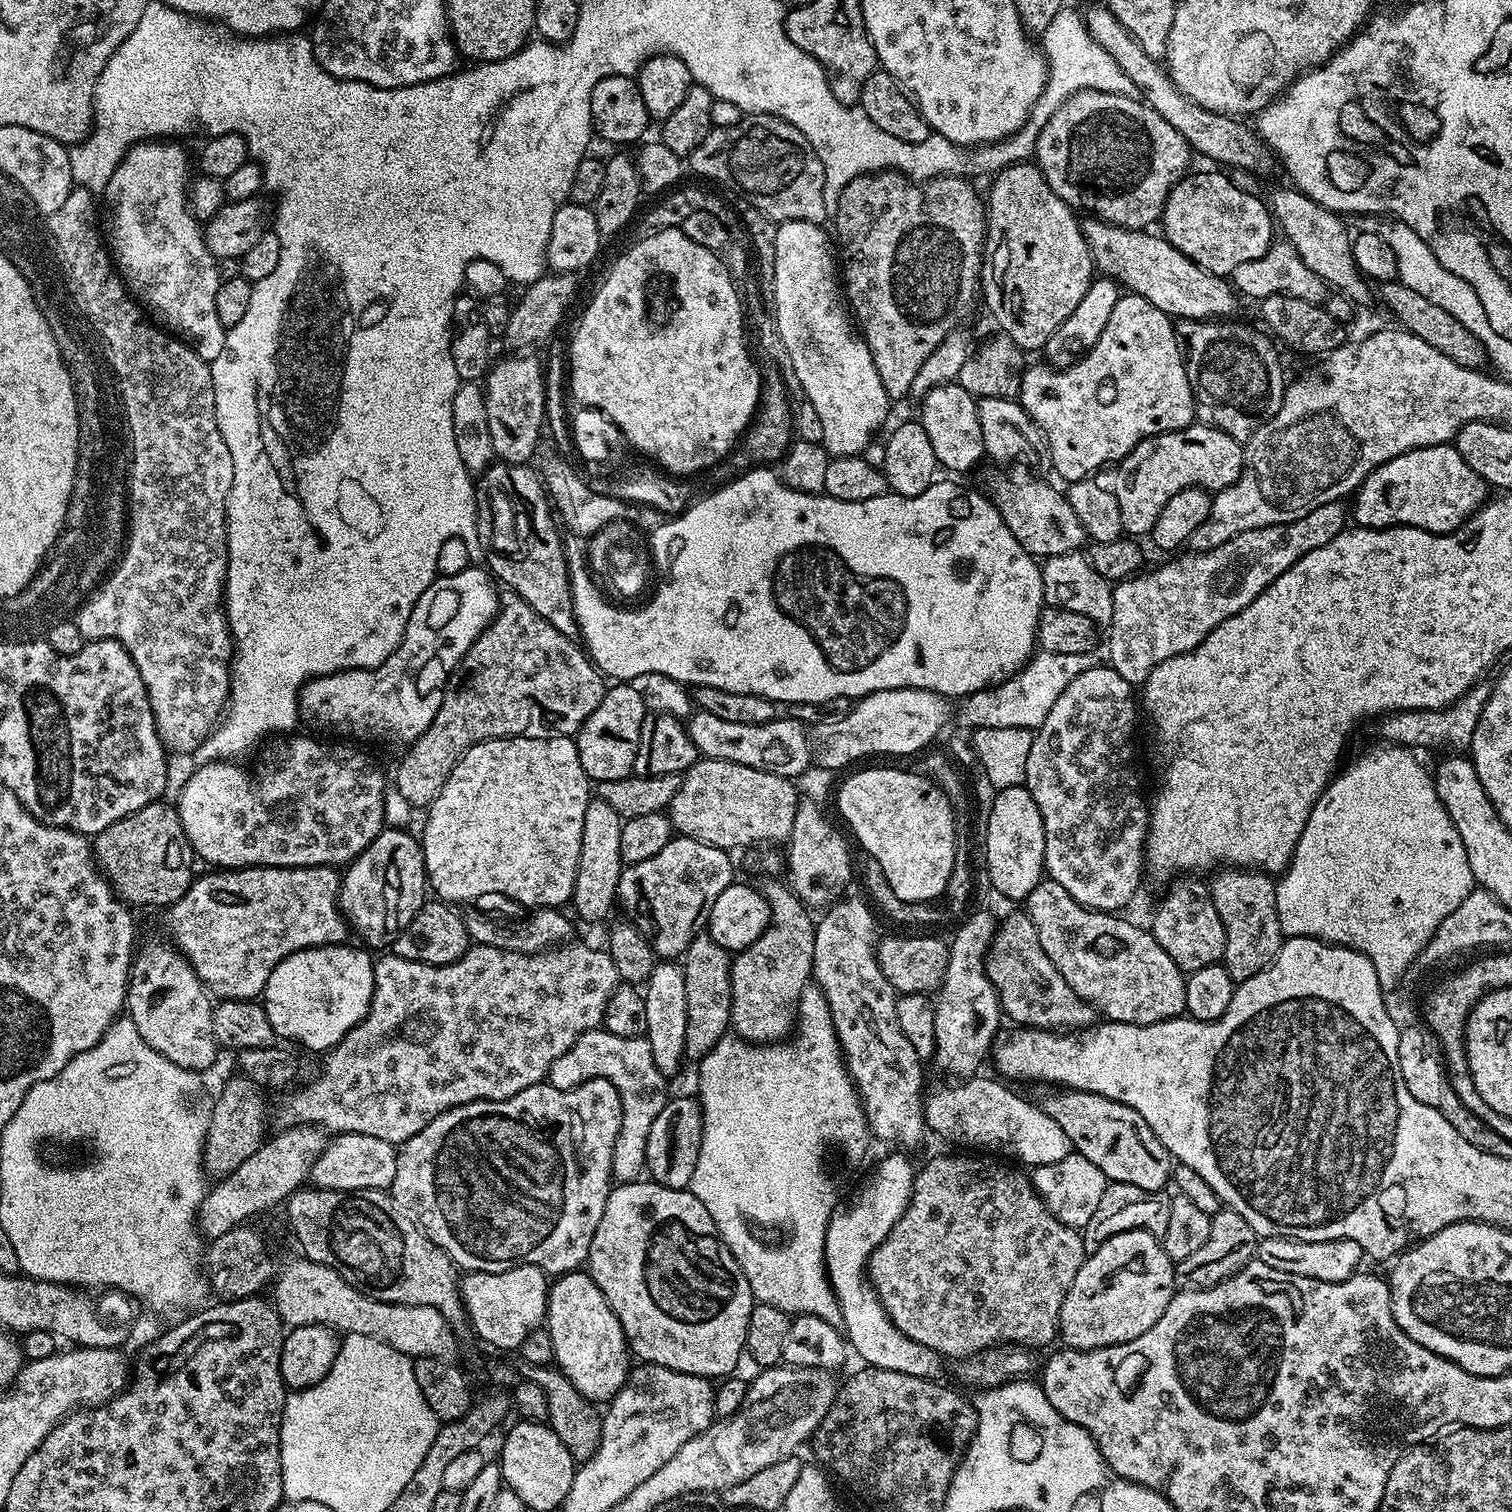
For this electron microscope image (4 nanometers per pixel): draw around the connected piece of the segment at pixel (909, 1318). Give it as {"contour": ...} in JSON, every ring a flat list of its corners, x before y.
{"contour":[[936,1156,928,1165,923,1169,922,1167,917,1171,916,1181,912,1186,912,1196,908,1199,908,1209,902,1214,902,1218,898,1218,898,1222,894,1222,894,1226,883,1242,872,1251,871,1256,868,1258,868,1267,866,1275,872,1281,872,1286,875,1288,878,1298,882,1302,882,1306,886,1314,894,1322,894,1326,898,1326,898,1330,902,1330,902,1334,906,1334,906,1338,910,1338,914,1342,918,1342,920,1347,929,1348,934,1350,941,1357,956,1356,955,1358,963,1358,965,1356,973,1356,979,1352,985,1352,988,1348,997,1346,1029,1346,1028,1344,1048,1344,1053,1339,1054,1341,1058,1336,1058,1329,1060,1326,1060,1311,1062,1310,1062,1302,1066,1298,1066,1290,1070,1290,1070,1286,1074,1283,1074,1277,1078,1275,1078,1270,1082,1270,1086,1253,1084,1250,1083,1235,1075,1227,1064,1224,1060,1221,1044,1203,1043,1198,1037,1192,1034,1184,1032,1183,1029,1173,1021,1170,1019,1167,1007,1168,1004,1164,995,1164,992,1160,983,1160,980,1156]]}

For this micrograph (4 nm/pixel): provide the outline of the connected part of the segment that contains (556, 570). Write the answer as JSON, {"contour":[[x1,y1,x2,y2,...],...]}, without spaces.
{"contour":[[493,462,485,472,479,473,474,487,478,526,475,539,488,559,487,571,501,585,504,583,509,593,521,596,530,610,550,622,554,630,569,638,575,637,578,629,572,609,568,552,560,541,561,529,554,519,549,497,537,469,528,464]]}

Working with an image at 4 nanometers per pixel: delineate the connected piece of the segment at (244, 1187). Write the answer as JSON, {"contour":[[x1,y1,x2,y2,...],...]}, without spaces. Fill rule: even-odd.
{"contour":[[297,1124,283,1130,285,1132,278,1133,273,1140,272,1137,265,1139,256,1153,217,1183,220,1185,213,1192,211,1189,205,1193,198,1213,198,1224,205,1237,215,1238,231,1228,241,1227,247,1216,272,1208,279,1200,280,1203,287,1201,305,1183,318,1154,324,1149,325,1129,314,1124]]}

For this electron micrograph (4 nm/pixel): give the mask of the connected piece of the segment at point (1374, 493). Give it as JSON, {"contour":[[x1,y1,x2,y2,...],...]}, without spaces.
{"contour":[[1451,443,1415,448,1390,458,1374,469,1354,493,1350,516,1361,528,1425,528,1427,532,1443,534,1455,532,1464,521,1484,507,1490,496,1490,485,1474,474]]}

